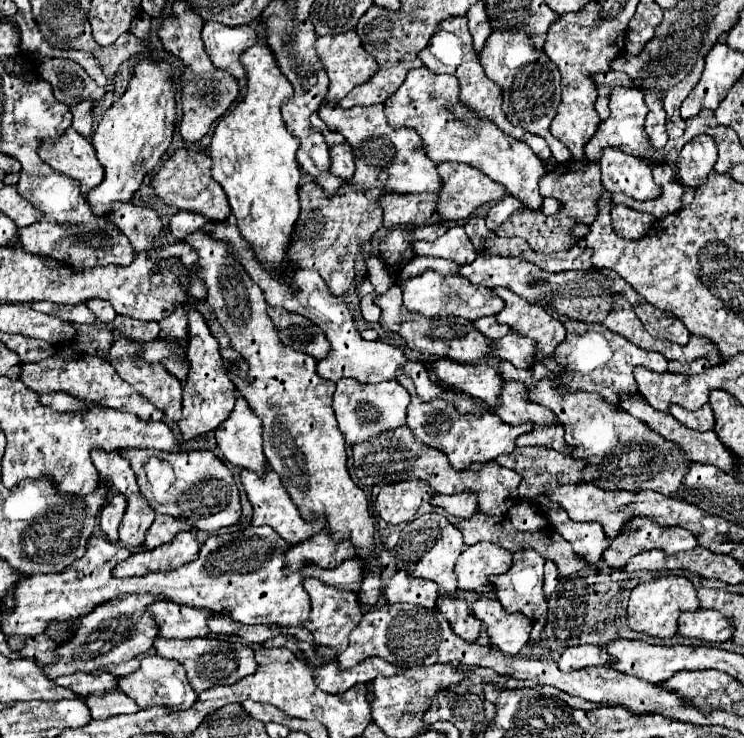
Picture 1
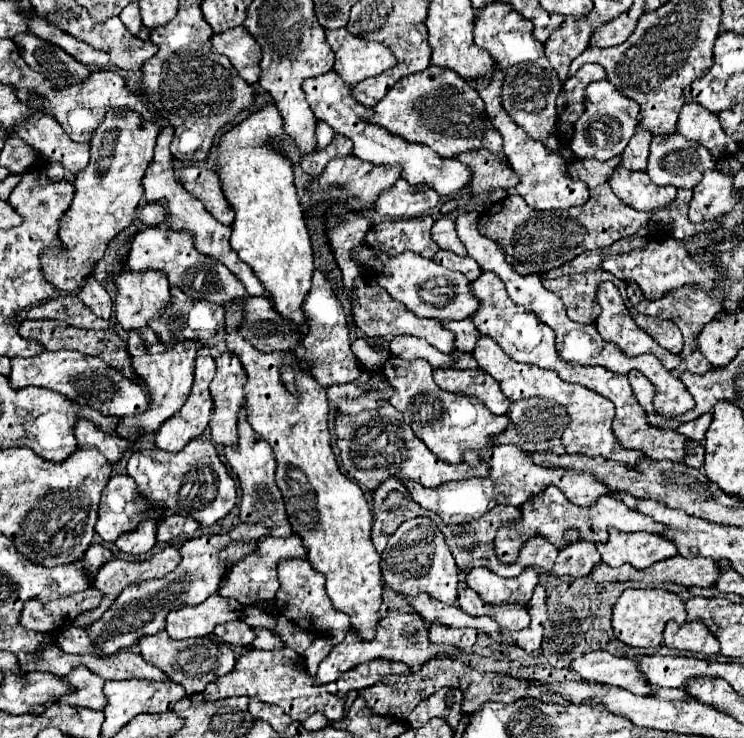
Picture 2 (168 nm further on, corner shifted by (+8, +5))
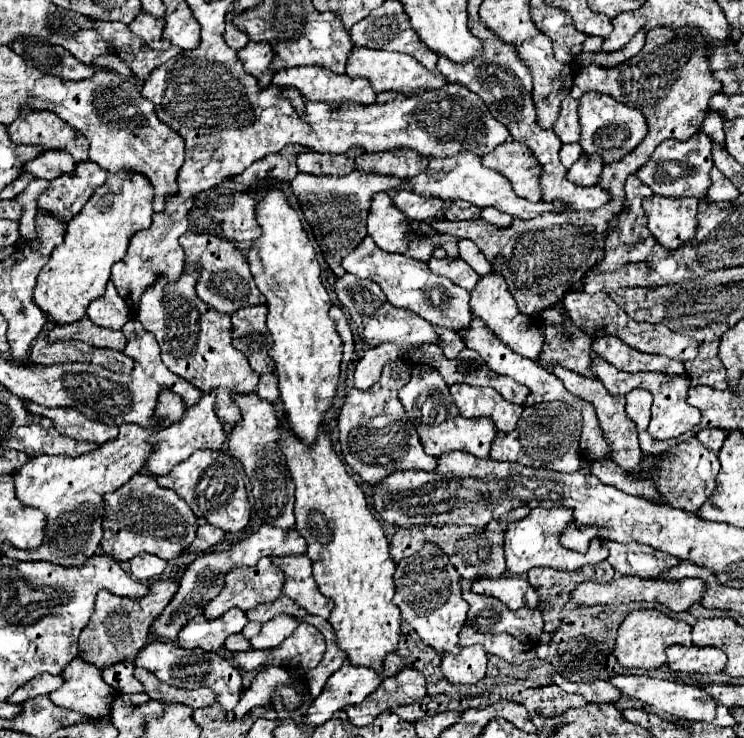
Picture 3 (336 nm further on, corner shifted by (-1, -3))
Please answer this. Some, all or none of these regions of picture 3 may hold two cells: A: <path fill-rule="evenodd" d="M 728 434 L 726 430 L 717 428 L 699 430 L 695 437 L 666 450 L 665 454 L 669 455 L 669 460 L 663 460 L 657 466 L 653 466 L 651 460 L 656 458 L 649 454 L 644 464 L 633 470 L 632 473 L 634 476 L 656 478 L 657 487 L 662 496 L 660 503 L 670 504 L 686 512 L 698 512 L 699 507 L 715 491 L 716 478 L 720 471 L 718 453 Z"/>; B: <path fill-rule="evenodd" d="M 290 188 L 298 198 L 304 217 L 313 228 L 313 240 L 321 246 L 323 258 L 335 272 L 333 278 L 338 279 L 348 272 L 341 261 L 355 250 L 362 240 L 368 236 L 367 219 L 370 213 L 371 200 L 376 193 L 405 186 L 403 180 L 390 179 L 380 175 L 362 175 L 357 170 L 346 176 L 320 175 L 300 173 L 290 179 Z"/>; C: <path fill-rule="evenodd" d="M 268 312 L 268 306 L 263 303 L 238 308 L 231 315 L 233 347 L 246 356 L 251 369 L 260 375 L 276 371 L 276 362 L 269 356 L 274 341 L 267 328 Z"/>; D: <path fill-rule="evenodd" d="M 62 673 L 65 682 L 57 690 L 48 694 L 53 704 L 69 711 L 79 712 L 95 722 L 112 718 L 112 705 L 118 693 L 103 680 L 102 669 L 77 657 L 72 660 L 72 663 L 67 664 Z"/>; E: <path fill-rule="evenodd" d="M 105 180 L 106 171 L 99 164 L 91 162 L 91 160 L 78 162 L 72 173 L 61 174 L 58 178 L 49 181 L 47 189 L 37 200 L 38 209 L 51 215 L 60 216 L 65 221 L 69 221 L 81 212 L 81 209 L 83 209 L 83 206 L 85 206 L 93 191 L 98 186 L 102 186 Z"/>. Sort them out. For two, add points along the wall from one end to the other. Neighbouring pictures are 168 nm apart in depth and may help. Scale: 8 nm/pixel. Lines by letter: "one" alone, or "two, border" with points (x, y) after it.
A: two, border (696, 436), (707, 448), (717, 453)
B: one
C: one
D: one
E: one

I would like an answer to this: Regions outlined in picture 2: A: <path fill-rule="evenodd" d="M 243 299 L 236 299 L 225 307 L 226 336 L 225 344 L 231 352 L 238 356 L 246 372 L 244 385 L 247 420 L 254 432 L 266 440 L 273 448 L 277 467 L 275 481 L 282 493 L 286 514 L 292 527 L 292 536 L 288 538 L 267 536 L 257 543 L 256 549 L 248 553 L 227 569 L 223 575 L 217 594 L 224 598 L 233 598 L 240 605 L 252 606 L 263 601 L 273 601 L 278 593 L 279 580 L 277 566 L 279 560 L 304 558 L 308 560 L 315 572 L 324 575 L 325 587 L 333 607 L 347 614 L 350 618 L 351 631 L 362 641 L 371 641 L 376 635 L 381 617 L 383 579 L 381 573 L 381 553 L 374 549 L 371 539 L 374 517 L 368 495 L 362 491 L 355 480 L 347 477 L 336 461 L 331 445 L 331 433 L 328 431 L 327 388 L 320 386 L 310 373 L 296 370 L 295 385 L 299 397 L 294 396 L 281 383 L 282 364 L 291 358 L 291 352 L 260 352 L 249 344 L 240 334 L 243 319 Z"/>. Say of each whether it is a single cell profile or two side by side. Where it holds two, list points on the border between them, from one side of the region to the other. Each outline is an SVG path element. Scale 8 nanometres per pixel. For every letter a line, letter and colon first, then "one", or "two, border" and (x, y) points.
A: two, border (293, 533), (300, 538), (306, 558)

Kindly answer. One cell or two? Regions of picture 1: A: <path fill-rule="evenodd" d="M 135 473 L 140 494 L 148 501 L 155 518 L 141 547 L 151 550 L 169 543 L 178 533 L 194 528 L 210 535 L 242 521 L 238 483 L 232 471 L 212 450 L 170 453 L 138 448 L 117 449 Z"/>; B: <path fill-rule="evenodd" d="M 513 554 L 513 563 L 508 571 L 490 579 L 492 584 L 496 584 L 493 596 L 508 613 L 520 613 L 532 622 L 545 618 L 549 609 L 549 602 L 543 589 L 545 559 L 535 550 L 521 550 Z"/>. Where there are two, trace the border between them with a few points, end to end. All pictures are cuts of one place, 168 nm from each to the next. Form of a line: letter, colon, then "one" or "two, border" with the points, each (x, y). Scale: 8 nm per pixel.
A: two, border (155, 514), (162, 513), (177, 516), (191, 527)
B: one

